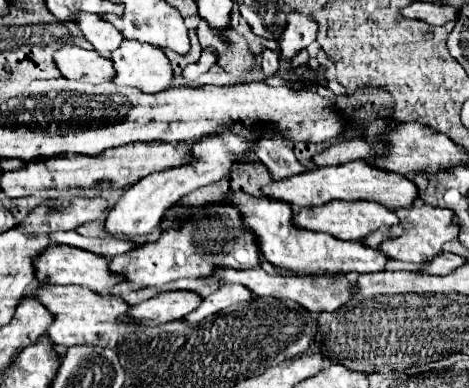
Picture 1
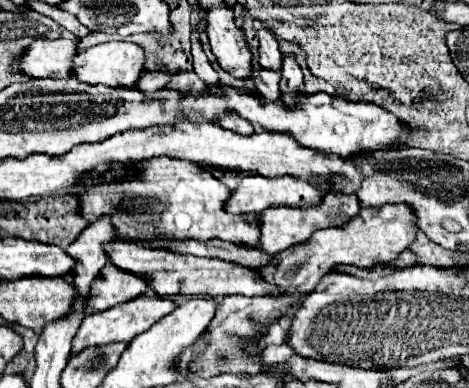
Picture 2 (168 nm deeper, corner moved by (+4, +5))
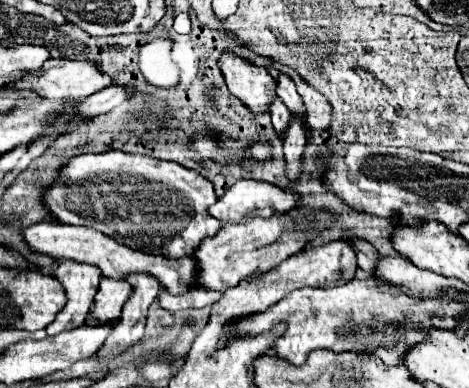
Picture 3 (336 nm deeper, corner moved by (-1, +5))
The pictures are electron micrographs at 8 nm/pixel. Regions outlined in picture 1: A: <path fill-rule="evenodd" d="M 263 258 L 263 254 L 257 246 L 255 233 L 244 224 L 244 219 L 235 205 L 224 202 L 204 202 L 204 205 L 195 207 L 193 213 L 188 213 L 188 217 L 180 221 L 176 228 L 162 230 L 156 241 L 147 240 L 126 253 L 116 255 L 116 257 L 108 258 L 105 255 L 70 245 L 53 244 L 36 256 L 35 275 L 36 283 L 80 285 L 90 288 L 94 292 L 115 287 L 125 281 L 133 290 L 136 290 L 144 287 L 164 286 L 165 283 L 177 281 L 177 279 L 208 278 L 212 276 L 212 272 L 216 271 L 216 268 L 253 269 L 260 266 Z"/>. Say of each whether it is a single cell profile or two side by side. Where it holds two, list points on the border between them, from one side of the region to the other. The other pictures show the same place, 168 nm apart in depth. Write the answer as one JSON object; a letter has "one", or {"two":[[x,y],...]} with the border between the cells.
{"A":{"two":[[110,258],[108,264],[110,270],[113,273],[120,273],[126,280]]}}

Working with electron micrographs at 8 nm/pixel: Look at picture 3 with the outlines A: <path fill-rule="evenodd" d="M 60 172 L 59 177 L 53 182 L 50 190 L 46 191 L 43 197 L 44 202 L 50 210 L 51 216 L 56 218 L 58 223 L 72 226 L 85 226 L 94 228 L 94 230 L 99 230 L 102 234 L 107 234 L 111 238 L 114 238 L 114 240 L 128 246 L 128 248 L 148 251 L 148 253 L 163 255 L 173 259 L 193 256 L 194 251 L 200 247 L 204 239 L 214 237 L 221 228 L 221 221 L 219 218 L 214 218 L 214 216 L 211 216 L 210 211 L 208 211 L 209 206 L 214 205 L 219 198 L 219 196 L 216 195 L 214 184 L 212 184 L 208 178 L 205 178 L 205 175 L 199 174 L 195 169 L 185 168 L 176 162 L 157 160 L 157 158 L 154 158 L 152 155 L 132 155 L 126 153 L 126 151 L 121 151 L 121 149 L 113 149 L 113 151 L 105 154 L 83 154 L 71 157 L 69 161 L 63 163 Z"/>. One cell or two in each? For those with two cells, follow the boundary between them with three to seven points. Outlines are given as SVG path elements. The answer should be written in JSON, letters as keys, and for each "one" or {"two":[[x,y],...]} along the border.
{"A":"one"}

